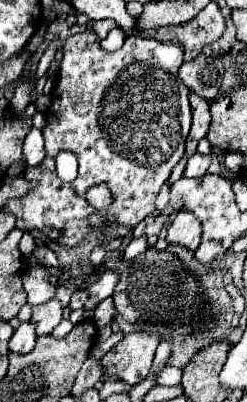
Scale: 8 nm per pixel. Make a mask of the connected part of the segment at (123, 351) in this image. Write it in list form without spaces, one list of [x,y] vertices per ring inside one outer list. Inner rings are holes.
[[[136,330],[126,334],[120,344],[116,344],[102,358],[104,374],[120,378],[128,384],[138,384],[144,380],[152,368],[154,352],[160,344],[160,336],[146,330]]]

